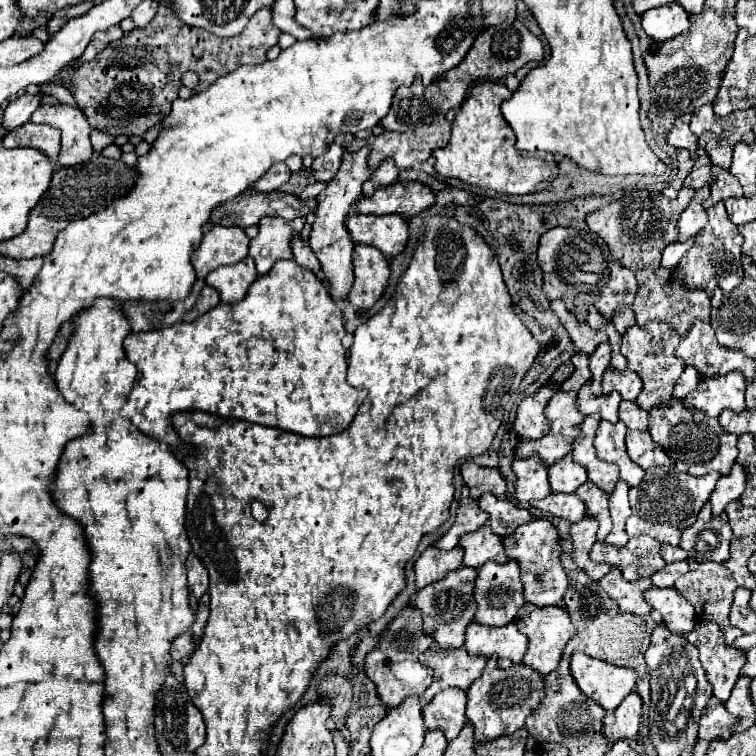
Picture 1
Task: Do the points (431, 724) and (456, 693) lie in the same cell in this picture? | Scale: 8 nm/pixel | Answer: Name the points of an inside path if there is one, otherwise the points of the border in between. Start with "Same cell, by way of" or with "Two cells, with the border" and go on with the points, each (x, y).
Same cell, by way of (428, 715)

